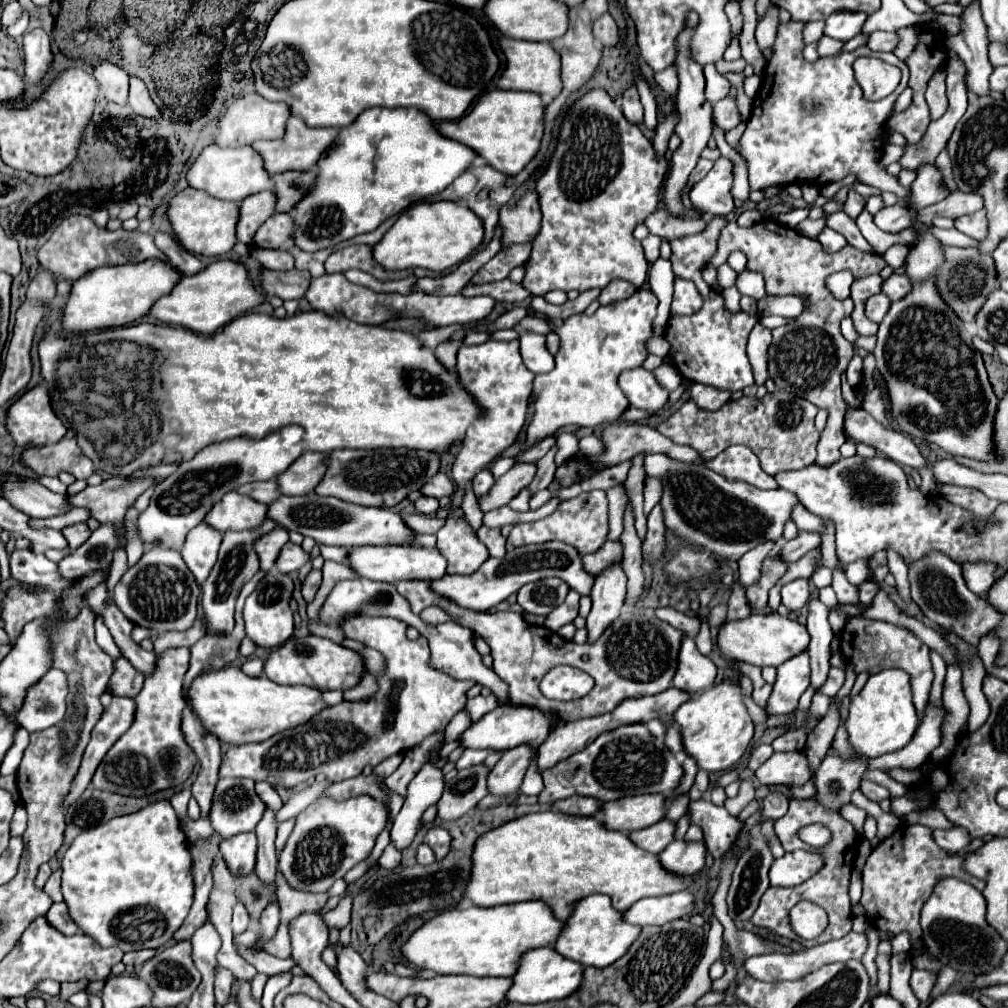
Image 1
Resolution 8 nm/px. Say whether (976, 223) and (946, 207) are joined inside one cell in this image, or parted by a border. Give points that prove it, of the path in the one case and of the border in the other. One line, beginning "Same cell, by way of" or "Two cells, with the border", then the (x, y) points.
Two cells, with the border (952, 222), (954, 222), (957, 218), (960, 218), (961, 216), (972, 214), (984, 209)

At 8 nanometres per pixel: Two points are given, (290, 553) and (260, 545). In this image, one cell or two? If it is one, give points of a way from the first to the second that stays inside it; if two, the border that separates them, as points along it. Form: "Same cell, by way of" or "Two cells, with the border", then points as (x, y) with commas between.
Two cells, with the border (275, 567), (275, 562), (277, 561), (277, 556), (279, 556), (281, 548), (283, 548), (283, 546), (289, 541)

